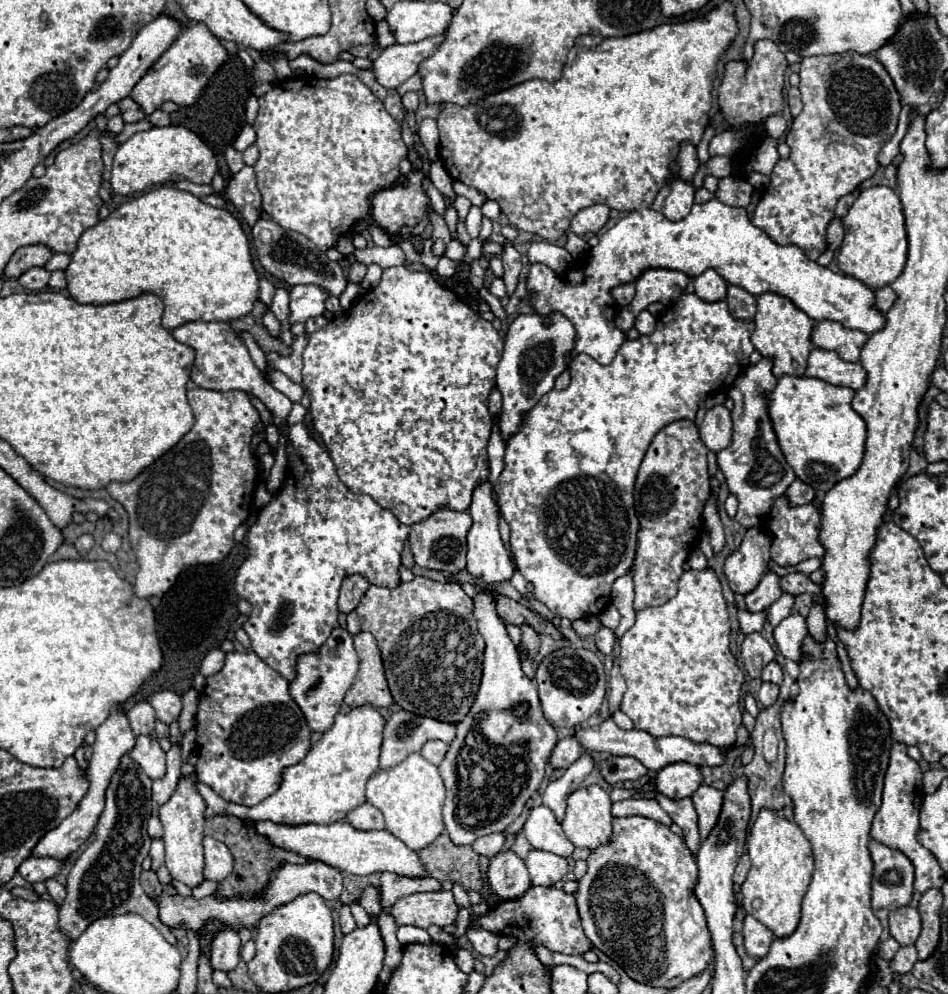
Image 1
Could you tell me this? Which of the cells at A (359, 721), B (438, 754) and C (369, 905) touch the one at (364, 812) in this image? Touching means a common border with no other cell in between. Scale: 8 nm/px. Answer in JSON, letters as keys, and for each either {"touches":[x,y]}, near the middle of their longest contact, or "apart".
{"A":{"touches":[353,809]},"B":"apart","C":"apart"}

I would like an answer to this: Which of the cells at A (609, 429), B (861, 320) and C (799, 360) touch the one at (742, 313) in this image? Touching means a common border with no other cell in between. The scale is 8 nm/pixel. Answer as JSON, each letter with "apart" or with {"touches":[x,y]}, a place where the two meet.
{"A":{"touches":[733,316]},"B":{"touches":[743,289]},"C":{"touches":[756,308]}}

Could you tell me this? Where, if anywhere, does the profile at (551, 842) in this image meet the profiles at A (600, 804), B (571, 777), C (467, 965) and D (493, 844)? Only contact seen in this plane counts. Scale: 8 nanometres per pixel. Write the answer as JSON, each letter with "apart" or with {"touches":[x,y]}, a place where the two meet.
{"A":{"touches":[566,835]},"B":{"touches":[551,811]},"C":"apart","D":"apart"}

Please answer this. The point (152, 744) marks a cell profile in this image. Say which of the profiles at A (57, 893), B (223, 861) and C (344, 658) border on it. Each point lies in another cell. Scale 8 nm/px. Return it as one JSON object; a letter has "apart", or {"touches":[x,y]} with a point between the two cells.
{"A":"apart","B":"apart","C":"apart"}

